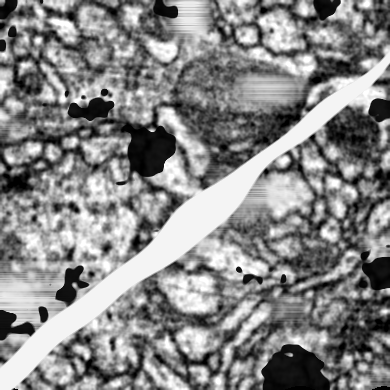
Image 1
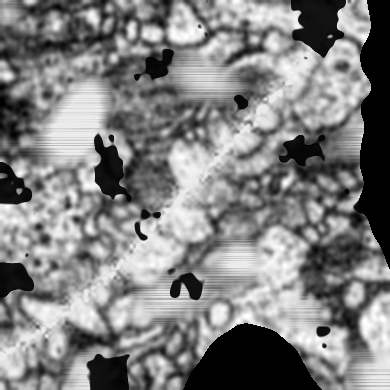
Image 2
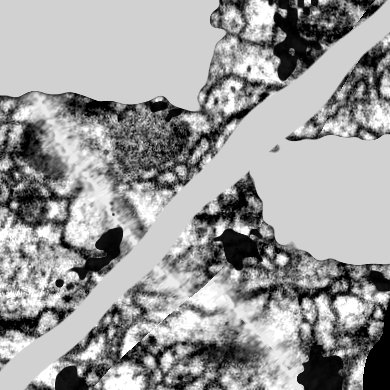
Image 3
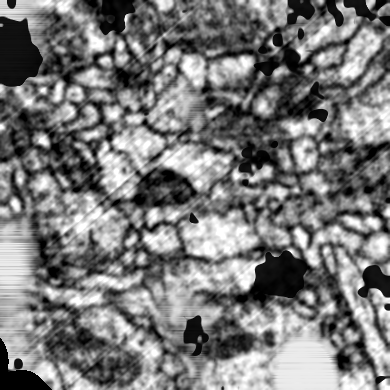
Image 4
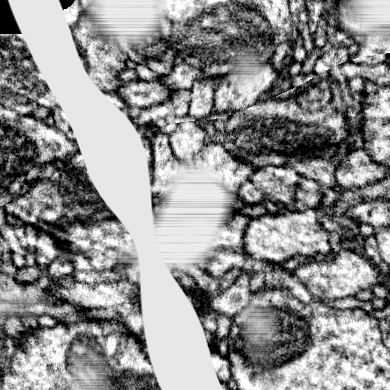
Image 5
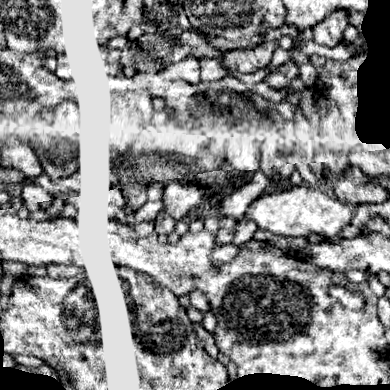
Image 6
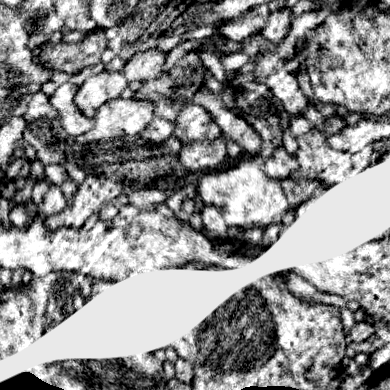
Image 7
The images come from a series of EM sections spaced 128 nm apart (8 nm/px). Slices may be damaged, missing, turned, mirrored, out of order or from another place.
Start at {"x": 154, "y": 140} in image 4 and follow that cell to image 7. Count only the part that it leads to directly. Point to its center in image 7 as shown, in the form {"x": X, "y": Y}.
{"x": 96, "y": 90}

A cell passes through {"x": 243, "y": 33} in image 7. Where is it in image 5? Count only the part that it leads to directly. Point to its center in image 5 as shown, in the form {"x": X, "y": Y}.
{"x": 242, "y": 91}

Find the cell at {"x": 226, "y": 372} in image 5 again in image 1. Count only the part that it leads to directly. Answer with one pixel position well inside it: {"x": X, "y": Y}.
{"x": 240, "y": 369}

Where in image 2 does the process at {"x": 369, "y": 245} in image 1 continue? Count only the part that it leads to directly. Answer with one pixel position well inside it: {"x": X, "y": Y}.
{"x": 315, "y": 210}

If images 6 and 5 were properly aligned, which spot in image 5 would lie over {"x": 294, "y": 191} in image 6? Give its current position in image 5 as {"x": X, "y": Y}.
{"x": 289, "y": 215}

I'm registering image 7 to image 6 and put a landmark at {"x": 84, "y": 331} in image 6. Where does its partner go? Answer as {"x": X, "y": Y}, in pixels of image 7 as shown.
{"x": 76, "y": 365}

